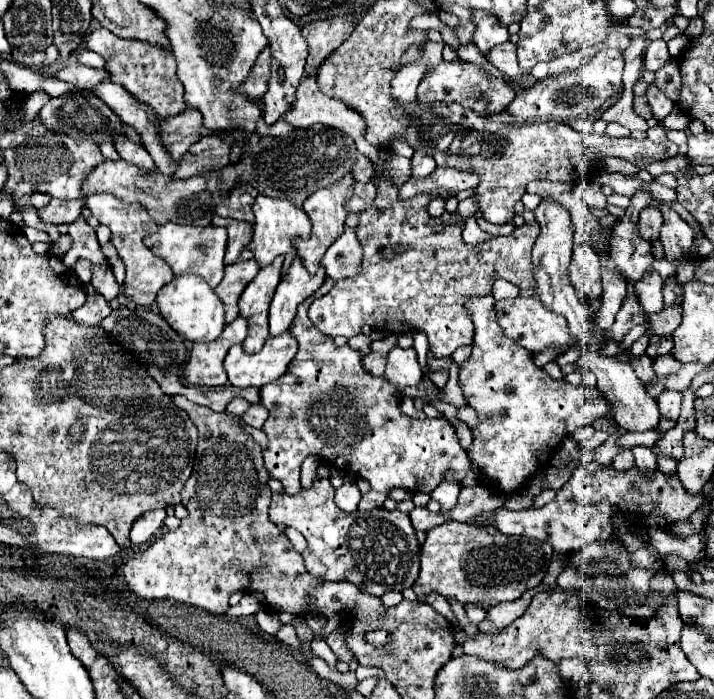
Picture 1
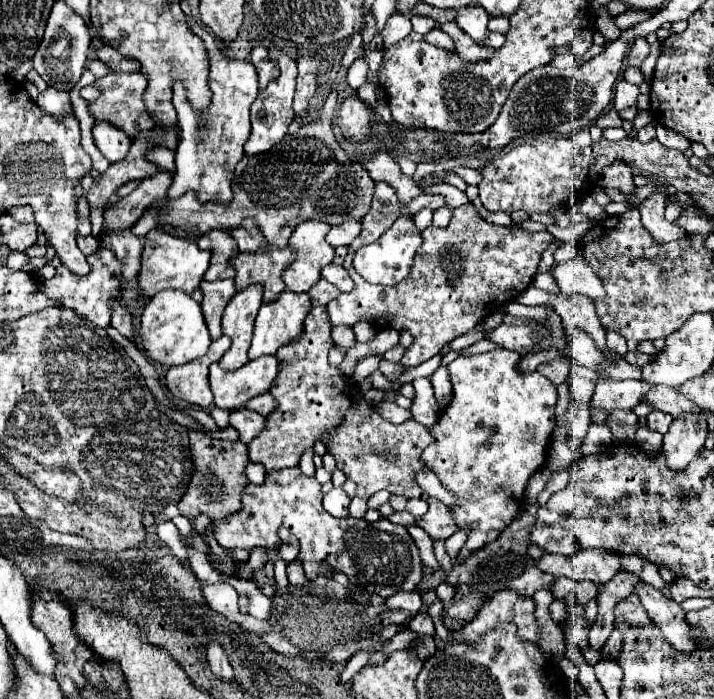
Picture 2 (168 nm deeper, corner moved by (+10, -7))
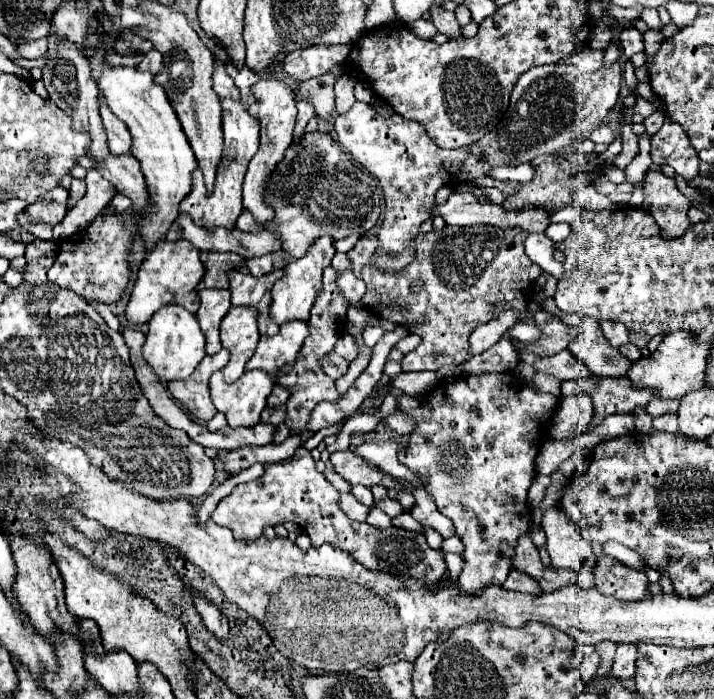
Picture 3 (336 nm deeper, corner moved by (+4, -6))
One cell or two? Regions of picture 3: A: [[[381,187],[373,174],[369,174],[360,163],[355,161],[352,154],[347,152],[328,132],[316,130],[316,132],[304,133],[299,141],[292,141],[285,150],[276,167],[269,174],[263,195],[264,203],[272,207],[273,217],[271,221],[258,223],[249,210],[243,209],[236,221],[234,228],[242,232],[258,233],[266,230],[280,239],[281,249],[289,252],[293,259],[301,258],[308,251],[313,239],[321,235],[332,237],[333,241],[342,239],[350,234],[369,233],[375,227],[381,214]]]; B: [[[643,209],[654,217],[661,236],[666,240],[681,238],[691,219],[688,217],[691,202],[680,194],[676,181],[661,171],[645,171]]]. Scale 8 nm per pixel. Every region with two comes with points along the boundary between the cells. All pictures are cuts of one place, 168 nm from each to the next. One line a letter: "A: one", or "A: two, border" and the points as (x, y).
A: one
B: one

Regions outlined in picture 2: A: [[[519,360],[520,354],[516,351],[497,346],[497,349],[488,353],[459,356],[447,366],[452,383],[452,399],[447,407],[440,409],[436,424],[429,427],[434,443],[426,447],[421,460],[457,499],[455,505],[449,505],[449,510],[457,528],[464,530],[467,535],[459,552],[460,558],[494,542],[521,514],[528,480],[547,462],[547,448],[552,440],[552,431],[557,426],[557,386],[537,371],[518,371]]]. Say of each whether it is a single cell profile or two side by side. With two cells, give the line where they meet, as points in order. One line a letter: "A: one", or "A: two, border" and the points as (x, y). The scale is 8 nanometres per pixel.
A: one

